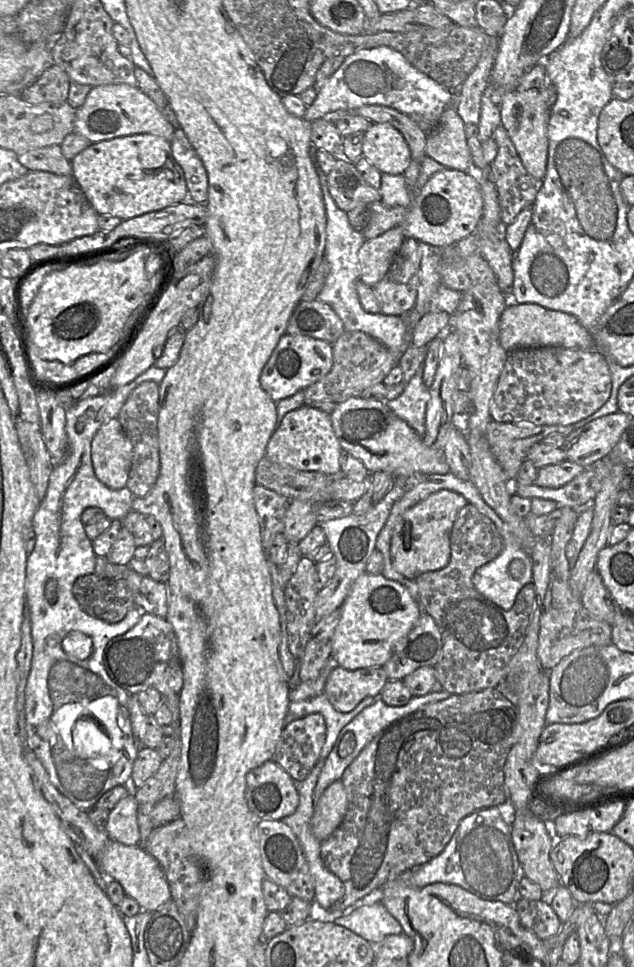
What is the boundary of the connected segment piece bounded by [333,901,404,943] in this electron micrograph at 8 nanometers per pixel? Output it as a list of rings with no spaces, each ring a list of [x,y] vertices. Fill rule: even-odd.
[[[382,901],[360,906],[351,914],[334,918],[333,921],[370,943],[377,943],[389,935],[404,933],[400,923],[386,910]]]

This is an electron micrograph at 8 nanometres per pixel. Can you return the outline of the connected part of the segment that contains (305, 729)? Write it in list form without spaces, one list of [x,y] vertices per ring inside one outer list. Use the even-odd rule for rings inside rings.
[[[309,714],[285,725],[272,760],[294,781],[304,780],[320,759],[326,737],[324,717]]]

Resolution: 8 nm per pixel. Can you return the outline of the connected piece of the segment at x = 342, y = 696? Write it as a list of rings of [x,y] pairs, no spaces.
[[[340,666],[328,675],[323,693],[339,712],[348,713],[366,697],[379,697],[388,682],[382,667],[347,670]]]

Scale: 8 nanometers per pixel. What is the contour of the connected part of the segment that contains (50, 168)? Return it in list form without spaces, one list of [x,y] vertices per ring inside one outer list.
[[[60,145],[27,151],[18,155],[18,160],[29,171],[43,171],[64,176],[72,175],[71,161],[64,157]]]

